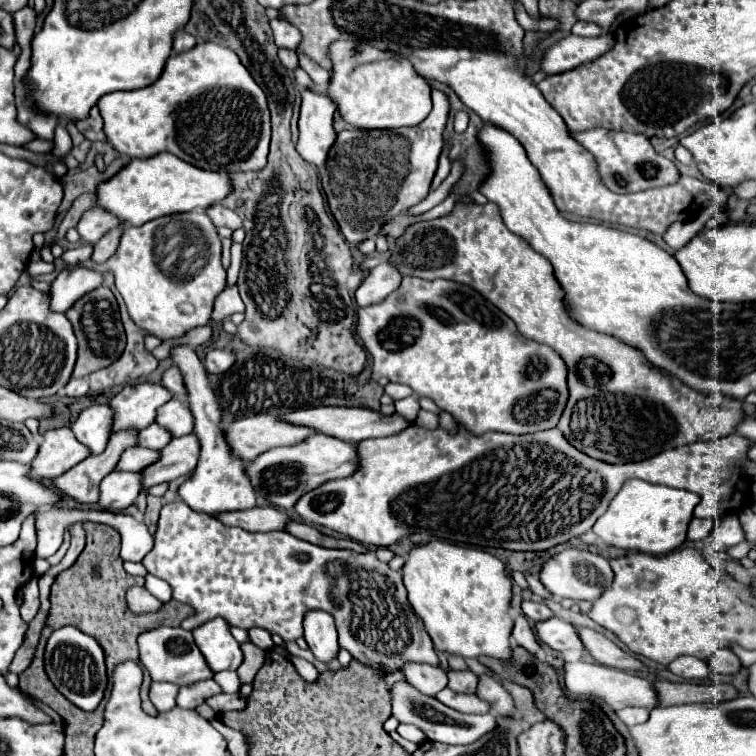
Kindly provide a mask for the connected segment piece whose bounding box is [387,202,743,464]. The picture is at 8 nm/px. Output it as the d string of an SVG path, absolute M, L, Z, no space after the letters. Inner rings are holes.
M457 202L455 210L451 210L449 216L407 226L403 236L399 236L393 244L387 262L391 262L403 276L417 276L423 280L445 278L471 286L473 290L483 294L493 306L497 306L503 314L507 314L523 336L553 346L561 354L569 370L569 402L557 428L563 432L567 442L571 442L571 446L595 460L607 464L641 462L663 450L671 450L699 440L717 440L729 436L733 434L735 426L743 420L739 400L723 398L721 394L701 394L685 386L679 378L673 378L667 372L663 374L659 368L651 366L639 350L623 344L621 340L611 338L607 334L599 334L595 330L587 330L571 322L565 314L563 290L553 276L551 262L543 254L535 252L525 238L513 234L505 226L499 208L493 202L487 202L483 206L475 202Z

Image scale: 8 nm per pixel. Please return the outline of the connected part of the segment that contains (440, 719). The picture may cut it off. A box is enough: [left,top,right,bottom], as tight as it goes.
[391,682,497,744]

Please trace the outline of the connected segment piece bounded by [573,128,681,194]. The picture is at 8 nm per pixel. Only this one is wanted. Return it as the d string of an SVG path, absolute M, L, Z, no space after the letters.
M595 128L595 130L573 134L573 138L577 138L577 142L581 142L595 156L597 166L599 166L599 174L601 174L605 186L613 192L627 194L627 192L639 192L639 190L669 186L669 184L675 184L681 176L675 162L657 154L647 136Z

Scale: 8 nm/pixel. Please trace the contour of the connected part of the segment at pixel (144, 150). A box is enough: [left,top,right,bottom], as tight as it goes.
[97,42,271,174]

